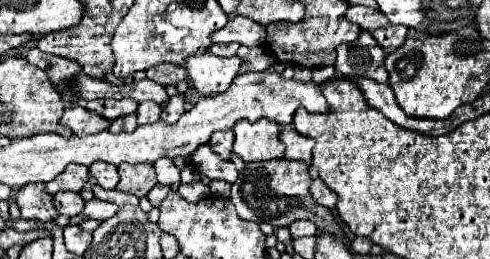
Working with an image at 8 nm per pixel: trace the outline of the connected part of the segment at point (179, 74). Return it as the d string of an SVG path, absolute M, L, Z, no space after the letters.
M161 63L161 65L147 69L147 79L153 79L165 87L177 85L179 81L185 81L185 77L187 77L185 69L179 65L171 65L171 63Z

